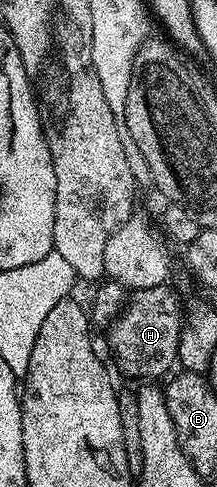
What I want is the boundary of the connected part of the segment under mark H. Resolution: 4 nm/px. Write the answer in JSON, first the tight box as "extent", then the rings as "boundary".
{"extent":[107,285,183,380],"boundary":[[[163,285],[132,291],[120,314],[107,327],[109,350],[118,368],[129,378],[161,380],[174,369],[183,325],[183,302],[181,306],[176,292],[169,289]]]}

